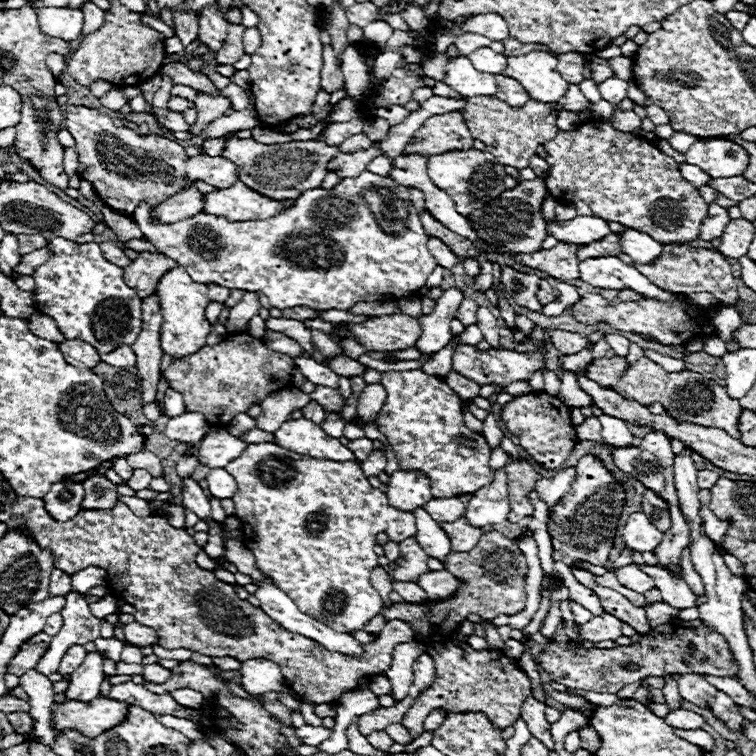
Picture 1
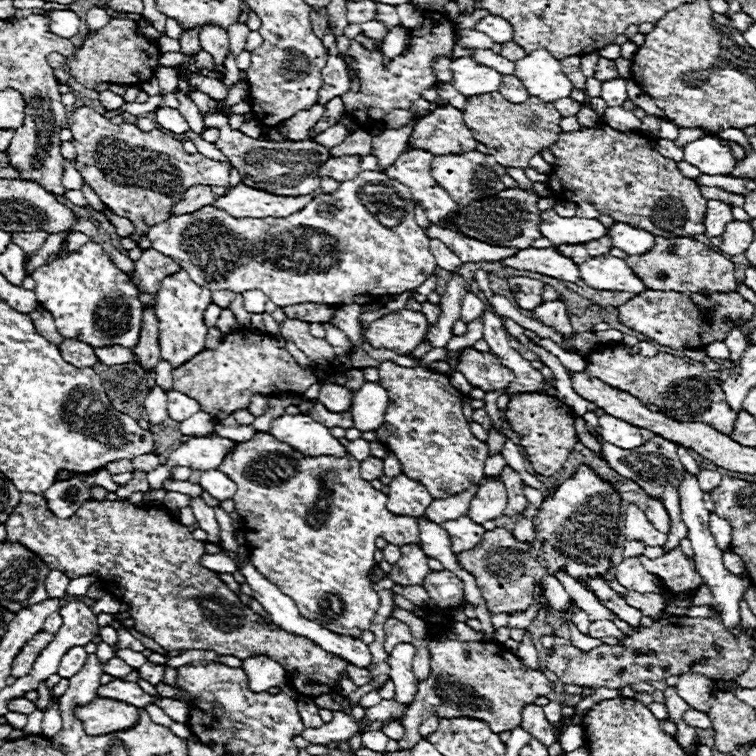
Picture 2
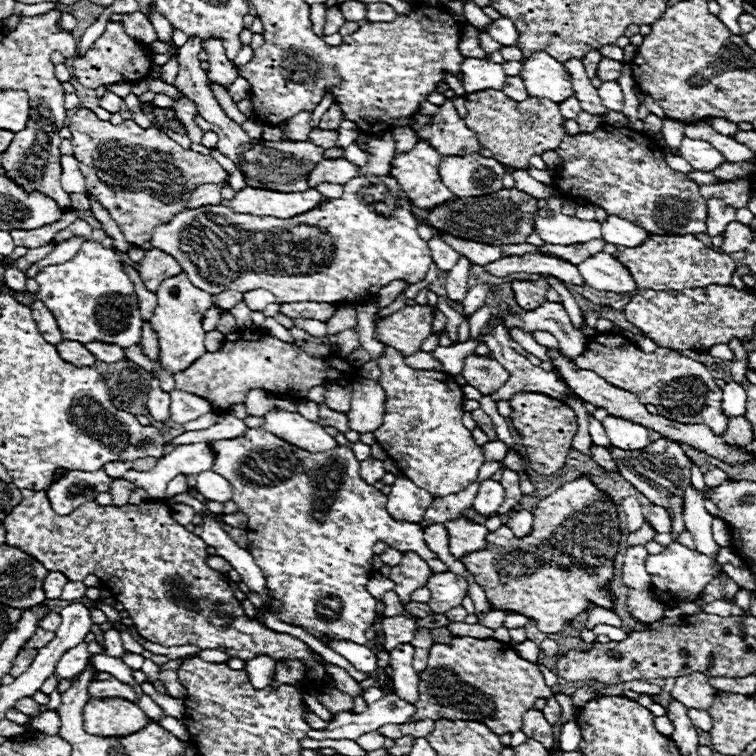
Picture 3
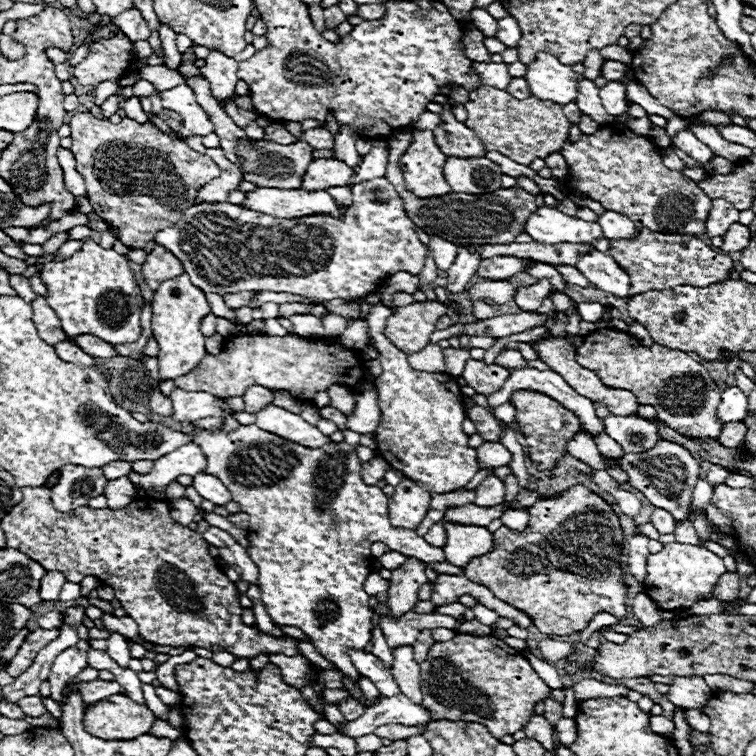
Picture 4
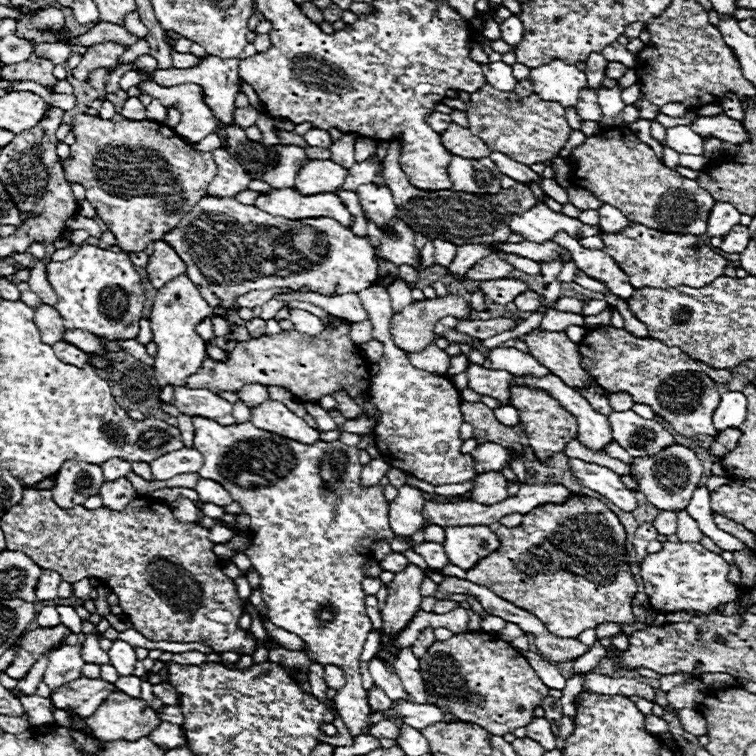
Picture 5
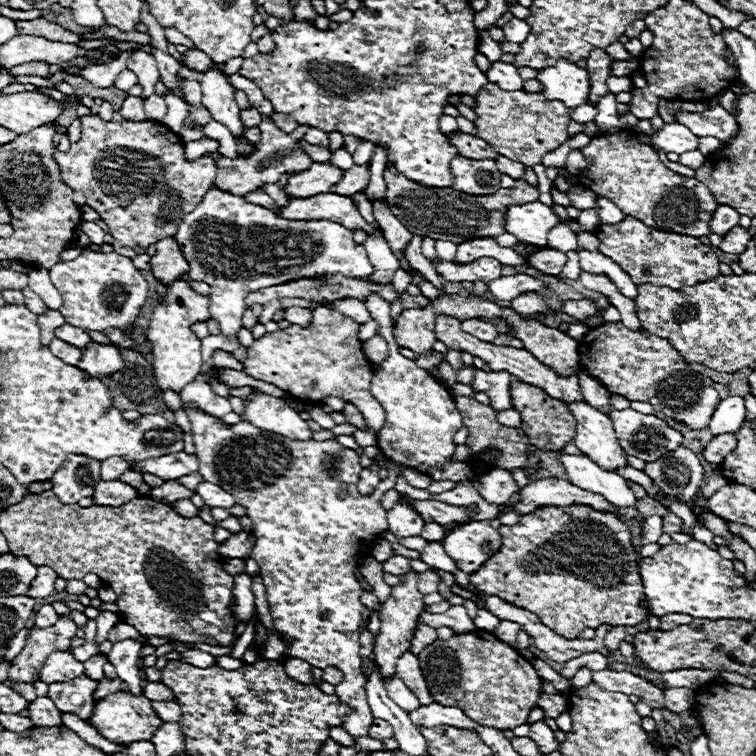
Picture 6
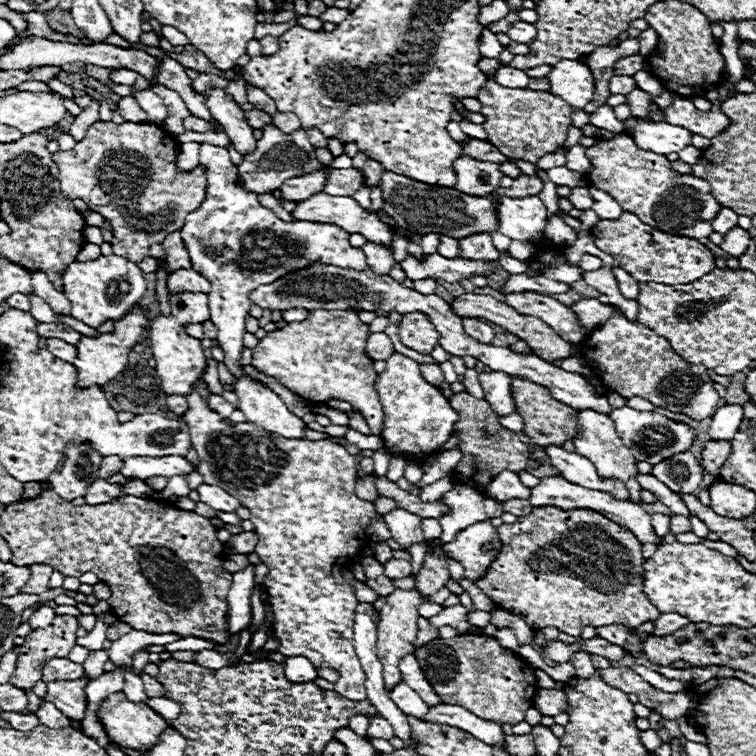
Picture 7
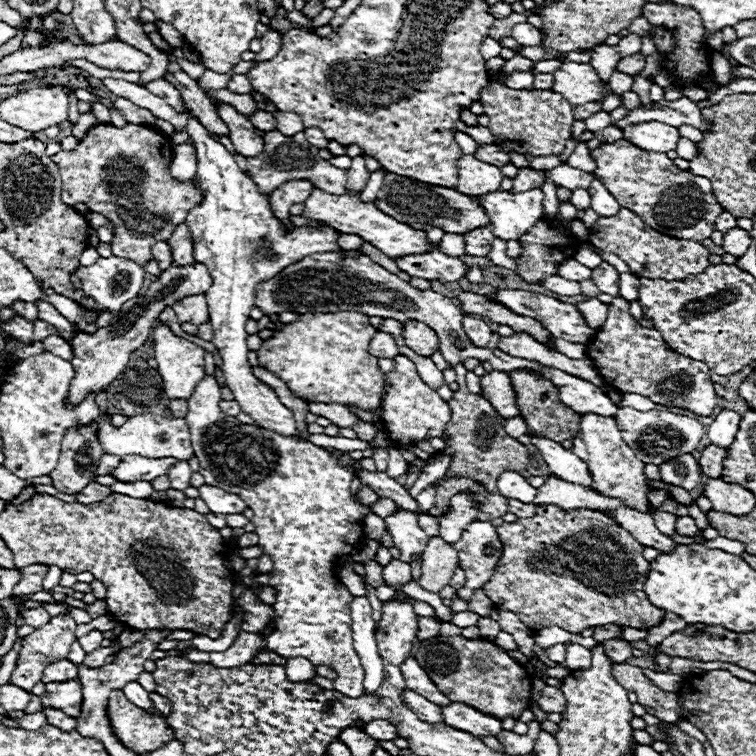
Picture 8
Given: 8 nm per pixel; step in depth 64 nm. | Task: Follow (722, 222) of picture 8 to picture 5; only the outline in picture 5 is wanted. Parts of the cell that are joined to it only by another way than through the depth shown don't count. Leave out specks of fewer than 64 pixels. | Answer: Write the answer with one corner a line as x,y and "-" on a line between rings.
716,202
714,204
714,210
710,212
710,220
706,222
708,224
708,236
726,236
732,226
740,224
740,212
728,204
728,202

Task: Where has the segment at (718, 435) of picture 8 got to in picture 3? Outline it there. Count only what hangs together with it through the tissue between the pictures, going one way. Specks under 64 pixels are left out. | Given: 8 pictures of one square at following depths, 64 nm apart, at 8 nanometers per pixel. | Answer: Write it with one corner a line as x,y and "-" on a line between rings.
730,382
722,388
722,410
726,412
726,418
746,414
746,392
740,384

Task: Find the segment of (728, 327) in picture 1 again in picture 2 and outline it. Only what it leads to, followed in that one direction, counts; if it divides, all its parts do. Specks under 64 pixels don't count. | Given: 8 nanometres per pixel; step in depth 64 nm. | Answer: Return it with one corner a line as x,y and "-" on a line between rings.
734,322
724,343
728,347
730,354
732,354
730,360
732,360
732,362
738,362
738,358
740,358
745,351
746,343
745,336
742,334
741,328
737,322

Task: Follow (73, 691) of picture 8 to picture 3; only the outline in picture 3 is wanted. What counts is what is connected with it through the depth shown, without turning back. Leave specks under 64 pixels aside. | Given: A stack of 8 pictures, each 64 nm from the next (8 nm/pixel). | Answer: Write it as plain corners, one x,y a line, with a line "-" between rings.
112,678
112,680
94,680
94,682
90,682
88,694
90,694
90,698
126,698
126,700
136,702
134,690
130,690
126,684
118,682
116,678

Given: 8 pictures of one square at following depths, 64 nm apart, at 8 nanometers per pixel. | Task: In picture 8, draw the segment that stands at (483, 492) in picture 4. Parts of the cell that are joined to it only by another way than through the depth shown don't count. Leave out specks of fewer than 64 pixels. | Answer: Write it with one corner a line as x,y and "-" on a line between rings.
512,470
502,472
496,486
504,498
514,498
524,504
532,504
536,498
536,488
532,488
520,472
512,472

